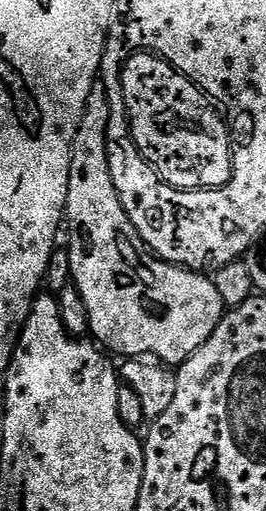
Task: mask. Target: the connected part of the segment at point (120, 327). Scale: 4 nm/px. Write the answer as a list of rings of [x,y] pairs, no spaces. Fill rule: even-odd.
[[[101,81],[92,84],[92,92],[88,96],[74,137],[74,146],[70,150],[70,179],[64,211],[64,230],[65,233],[66,230],[70,233],[68,253],[72,285],[78,289],[84,300],[84,308],[88,308],[90,334],[107,351],[115,350],[118,354],[126,354],[122,356],[130,360],[149,356],[167,367],[177,368],[194,355],[196,348],[206,343],[208,336],[212,336],[212,332],[220,324],[224,313],[222,297],[220,292],[216,292],[213,277],[198,274],[195,270],[185,270],[183,266],[173,266],[140,245],[136,228],[130,223],[130,217],[120,204],[120,196],[112,184],[108,168],[106,133],[112,124],[112,118],[110,102],[106,99],[106,90],[102,85]]]

